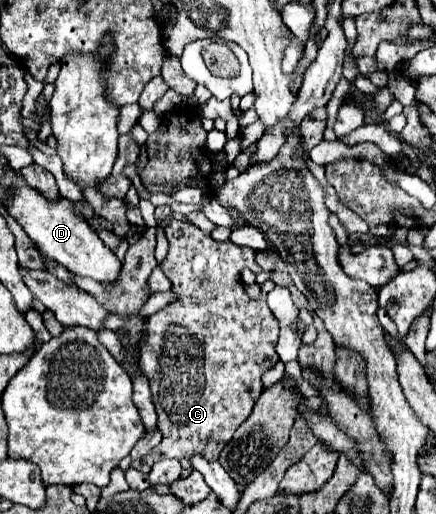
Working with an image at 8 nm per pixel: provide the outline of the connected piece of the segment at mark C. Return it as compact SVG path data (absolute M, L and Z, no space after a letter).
M171 220L165 226L165 236L169 240L169 254L161 262L163 274L171 280L173 292L179 300L165 306L161 312L147 318L147 340L143 340L139 368L147 374L155 412L159 416L159 430L163 434L161 444L143 458L143 464L153 464L163 458L191 458L195 452L203 454L209 462L219 458L223 446L233 438L239 424L251 414L257 398L261 396L261 376L277 362L275 342L277 342L277 320L271 314L265 298L275 287L272 281L261 285L262 292L257 300L251 300L241 282L241 270L257 266L255 250L245 246L235 246L231 242L217 242L209 234L203 234L197 226L181 220Z

